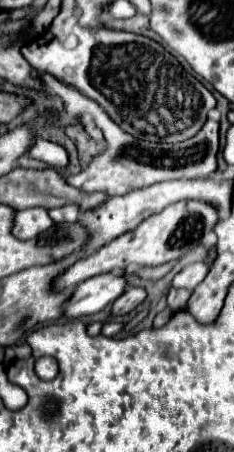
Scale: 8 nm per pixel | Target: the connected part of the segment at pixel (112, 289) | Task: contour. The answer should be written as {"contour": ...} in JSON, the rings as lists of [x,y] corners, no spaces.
{"contour":[[[106,272],[92,276],[76,286],[72,292],[68,304],[66,304],[66,316],[78,318],[86,314],[96,314],[104,310],[108,304],[112,304],[122,292],[126,290],[126,278],[122,274]]]}

